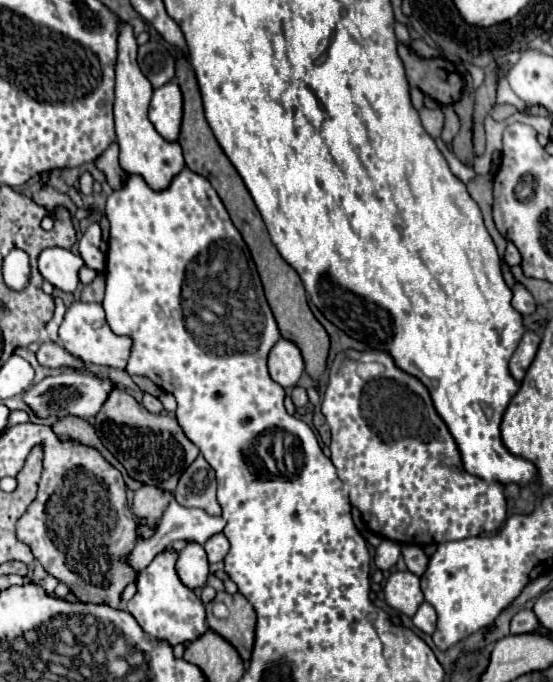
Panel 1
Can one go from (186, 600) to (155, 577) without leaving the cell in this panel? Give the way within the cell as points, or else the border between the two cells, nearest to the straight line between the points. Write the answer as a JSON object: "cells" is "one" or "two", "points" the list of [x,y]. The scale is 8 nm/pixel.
{"cells":"one","points":[[181,603]]}

